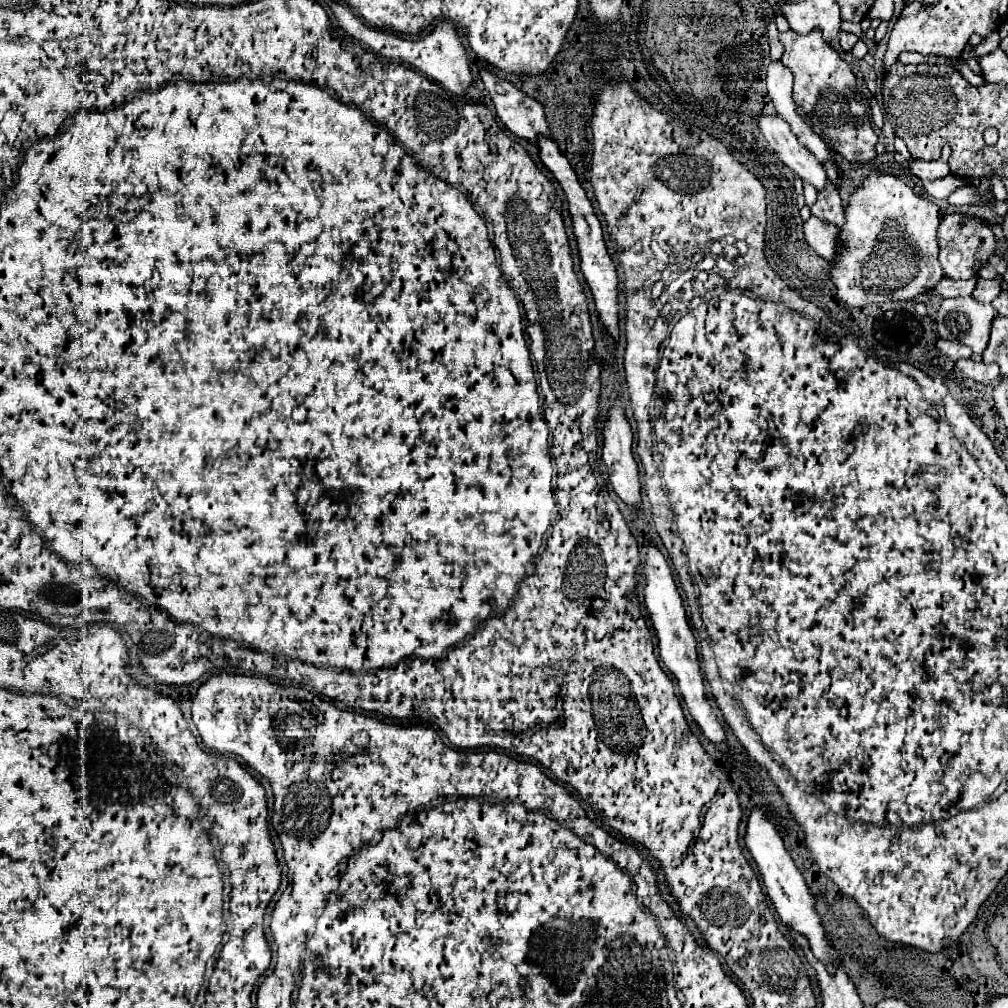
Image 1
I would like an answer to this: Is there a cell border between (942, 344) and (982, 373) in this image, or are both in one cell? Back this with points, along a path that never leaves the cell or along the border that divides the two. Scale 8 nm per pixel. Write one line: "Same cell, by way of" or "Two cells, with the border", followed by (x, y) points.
Two cells, with the border (955, 363), (957, 361), (960, 361), (961, 359), (971, 358)

